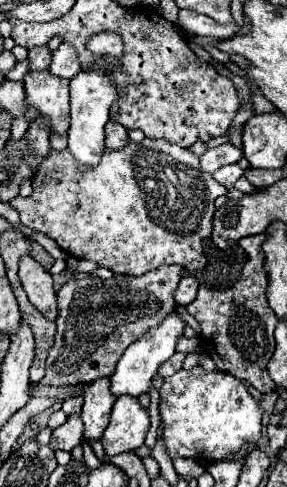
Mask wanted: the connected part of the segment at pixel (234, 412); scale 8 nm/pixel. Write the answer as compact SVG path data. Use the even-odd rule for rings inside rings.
M201 365L193 369L179 369L175 375L165 377L159 387L159 413L163 421L163 445L171 459L187 457L197 459L203 463L215 463L223 461L237 451L241 451L243 445L257 445L259 431L261 431L261 415L263 407L255 397L247 391L247 387L233 375L223 371L205 371Z

